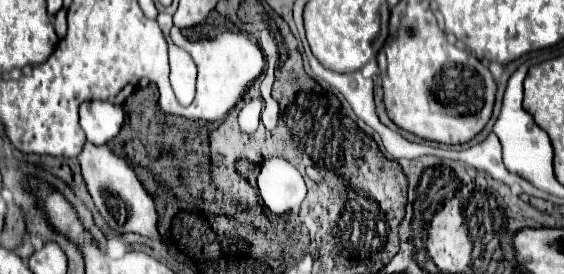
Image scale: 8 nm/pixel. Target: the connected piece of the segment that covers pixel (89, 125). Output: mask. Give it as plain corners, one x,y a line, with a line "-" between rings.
89,100
79,106
79,124
93,144
107,144
121,130
125,112
119,104

